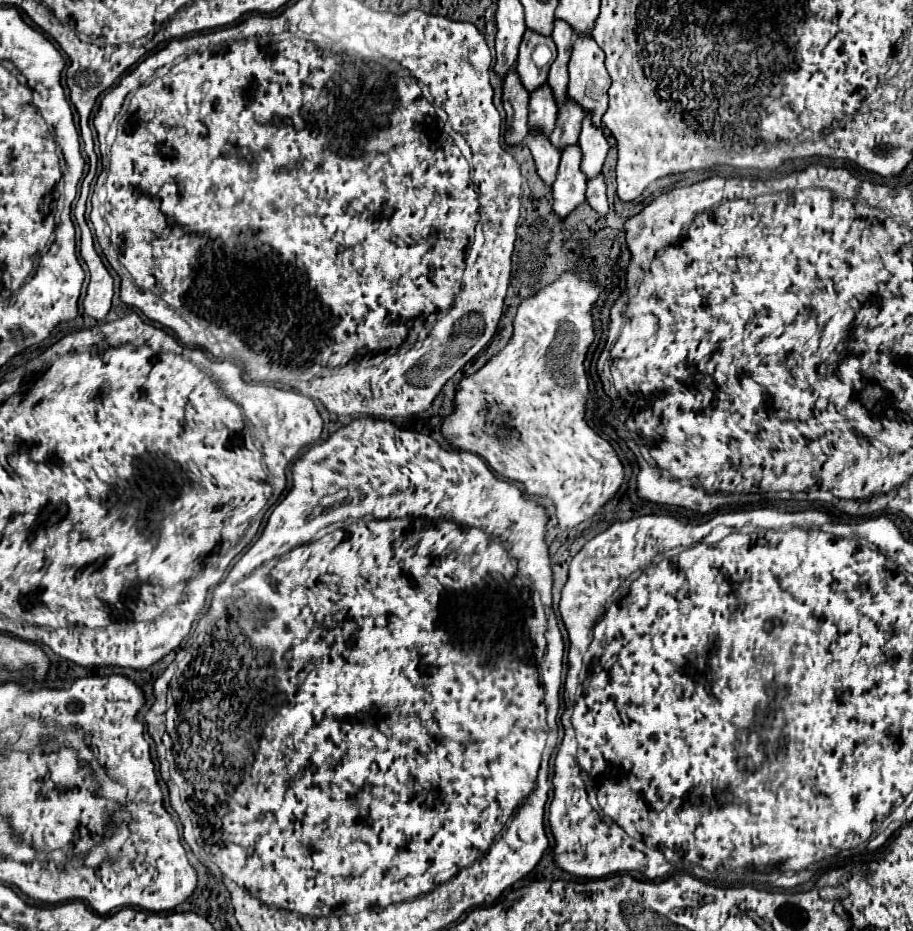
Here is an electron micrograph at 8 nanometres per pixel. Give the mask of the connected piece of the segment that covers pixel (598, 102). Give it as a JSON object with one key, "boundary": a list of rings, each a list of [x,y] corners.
{"boundary":[[[588,31],[576,33],[574,35],[574,47],[572,47],[572,57],[568,65],[570,73],[570,83],[568,83],[568,95],[578,101],[586,111],[592,113],[594,123],[600,125],[602,115],[608,109],[608,87],[610,87],[610,75],[604,67],[604,51],[600,45],[594,41],[594,37]]]}

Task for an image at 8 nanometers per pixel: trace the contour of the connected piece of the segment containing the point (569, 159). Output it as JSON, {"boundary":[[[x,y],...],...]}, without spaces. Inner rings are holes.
{"boundary":[[[568,145],[562,151],[558,177],[552,185],[552,189],[554,189],[554,211],[558,217],[566,217],[570,211],[574,211],[584,201],[588,179],[582,173],[580,163],[582,163],[580,145]]]}

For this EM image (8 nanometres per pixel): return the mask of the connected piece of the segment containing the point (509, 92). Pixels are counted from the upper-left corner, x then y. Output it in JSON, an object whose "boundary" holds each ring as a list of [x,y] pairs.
{"boundary":[[[508,71],[510,77],[504,77],[504,111],[506,111],[506,143],[522,143],[528,133],[528,91],[522,85],[518,73]]]}

